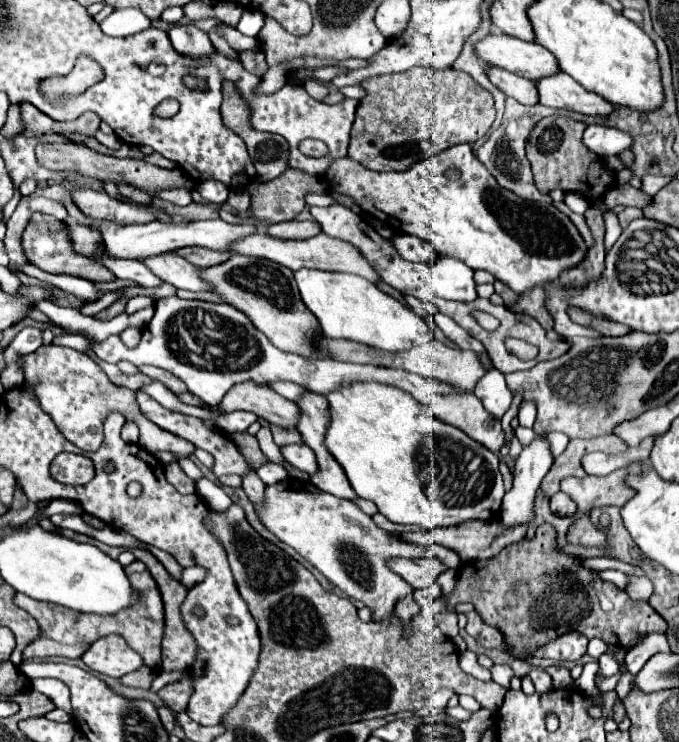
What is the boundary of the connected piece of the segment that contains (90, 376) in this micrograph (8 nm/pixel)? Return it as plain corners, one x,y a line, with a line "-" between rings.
48,345
48,347
40,347
32,355
26,355
24,383
34,387
34,393
38,395
42,409
54,419
56,429
82,451
96,451
100,447
102,423
112,409
122,411
126,421
134,421
140,427
140,447
148,449
148,453
170,451
176,459
184,459
184,457
190,457
196,449
192,443
164,429
158,429
158,425
144,419
142,413
138,413
140,409
136,409
136,393
130,389
116,387
96,365
94,359
90,359
86,353
80,353
76,349

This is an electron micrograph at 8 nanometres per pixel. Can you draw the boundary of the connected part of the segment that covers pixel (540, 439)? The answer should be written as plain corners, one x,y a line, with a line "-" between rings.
536,435
536,439
526,445
516,461
514,471
514,485
504,495
500,517
504,525
528,523
534,517
534,497
536,489
540,487
544,475
550,471
554,463
550,443
546,435

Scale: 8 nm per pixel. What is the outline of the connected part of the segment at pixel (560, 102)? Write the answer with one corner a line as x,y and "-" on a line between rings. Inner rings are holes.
558,71
556,75
542,77
536,81
538,99
542,105
556,109
572,109
586,115
608,115
612,113
612,105
604,101
600,95
586,91
578,81
570,75

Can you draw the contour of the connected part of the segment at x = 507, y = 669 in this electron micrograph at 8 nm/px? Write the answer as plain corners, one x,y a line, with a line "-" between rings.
494,665
492,667
492,679
502,685
504,689
510,689
510,681
514,677
514,671
510,665

